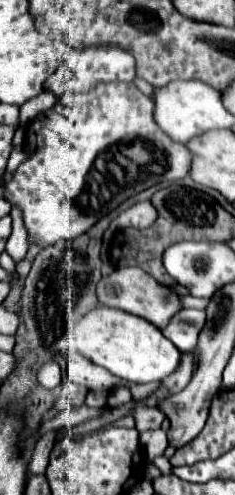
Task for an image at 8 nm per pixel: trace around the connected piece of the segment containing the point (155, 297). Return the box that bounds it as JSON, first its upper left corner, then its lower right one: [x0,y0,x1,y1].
[96,266,180,328]

